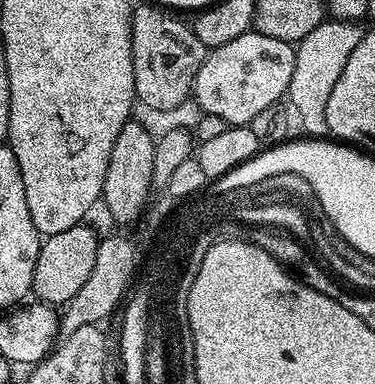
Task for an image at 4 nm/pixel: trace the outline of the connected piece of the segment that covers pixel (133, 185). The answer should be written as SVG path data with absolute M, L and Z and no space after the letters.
M127 122L121 133L117 133L113 153L109 153L109 169L105 169L101 203L107 206L108 213L115 215L119 223L135 223L139 218L142 220L153 195L153 149L156 136L150 135L141 124L135 122Z

